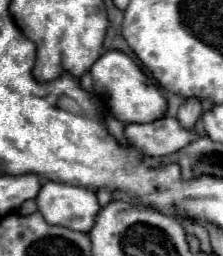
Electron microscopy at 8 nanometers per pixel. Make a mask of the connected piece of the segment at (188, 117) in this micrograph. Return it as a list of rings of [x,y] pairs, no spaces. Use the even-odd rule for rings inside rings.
[[[186,98],[178,110],[178,118],[184,128],[194,128],[196,120],[202,116],[202,102],[196,98]]]

